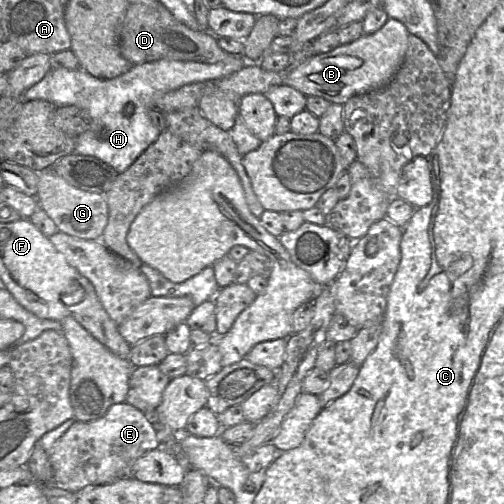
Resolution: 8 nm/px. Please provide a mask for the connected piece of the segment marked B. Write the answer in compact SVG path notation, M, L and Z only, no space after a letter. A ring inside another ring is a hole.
M389 18L378 31L363 34L357 40L340 44L329 52L313 55L297 67L288 69L283 84L306 96L318 96L330 103L344 105L353 96L389 85L404 62L409 34L400 21Z

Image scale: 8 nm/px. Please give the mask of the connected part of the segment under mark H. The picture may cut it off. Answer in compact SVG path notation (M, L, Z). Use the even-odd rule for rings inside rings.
M232 54L215 64L161 59L133 65L126 73L113 79L99 79L82 68L51 69L41 81L24 92L21 100L45 100L57 107L77 106L88 111L91 125L75 138L75 153L94 156L120 174L160 135L161 131L152 123L149 111L158 107L158 99L163 94L191 83L216 81L238 72L246 64L242 55ZM127 104L134 105L130 116L124 113Z

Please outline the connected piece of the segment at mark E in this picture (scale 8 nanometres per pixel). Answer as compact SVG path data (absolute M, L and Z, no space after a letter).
M125 401L112 405L103 417L95 421L75 421L71 428L55 442L49 453L49 459L57 485L67 491L78 493L87 487L109 484L129 476L132 465L139 457L160 447L159 433L149 415Z

